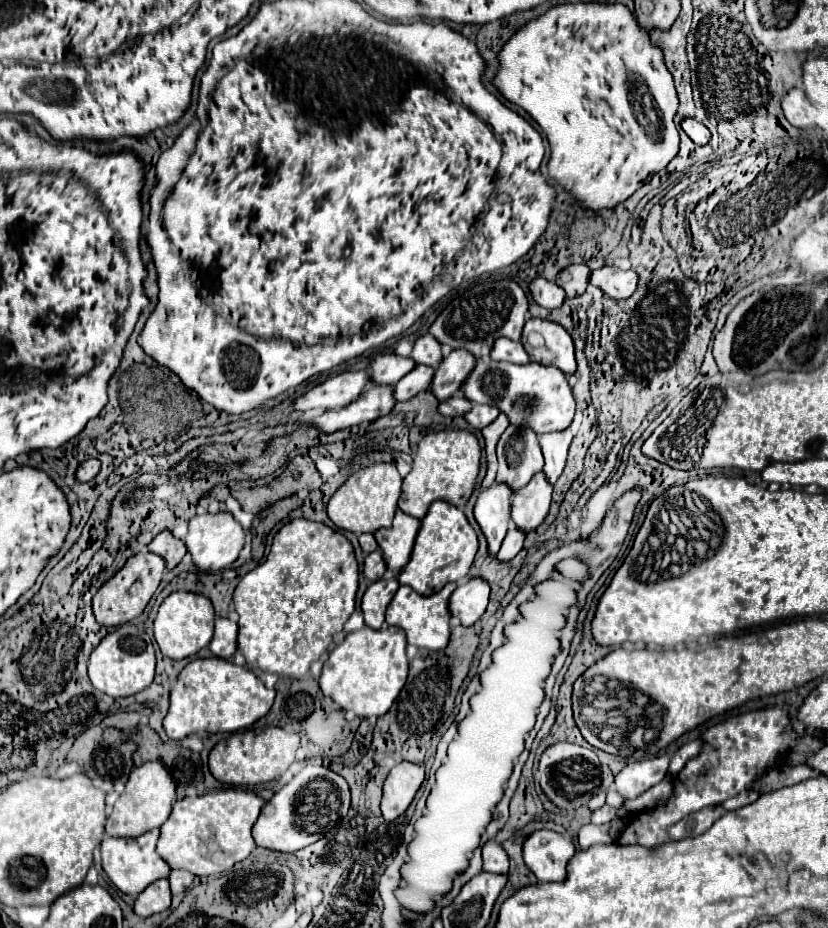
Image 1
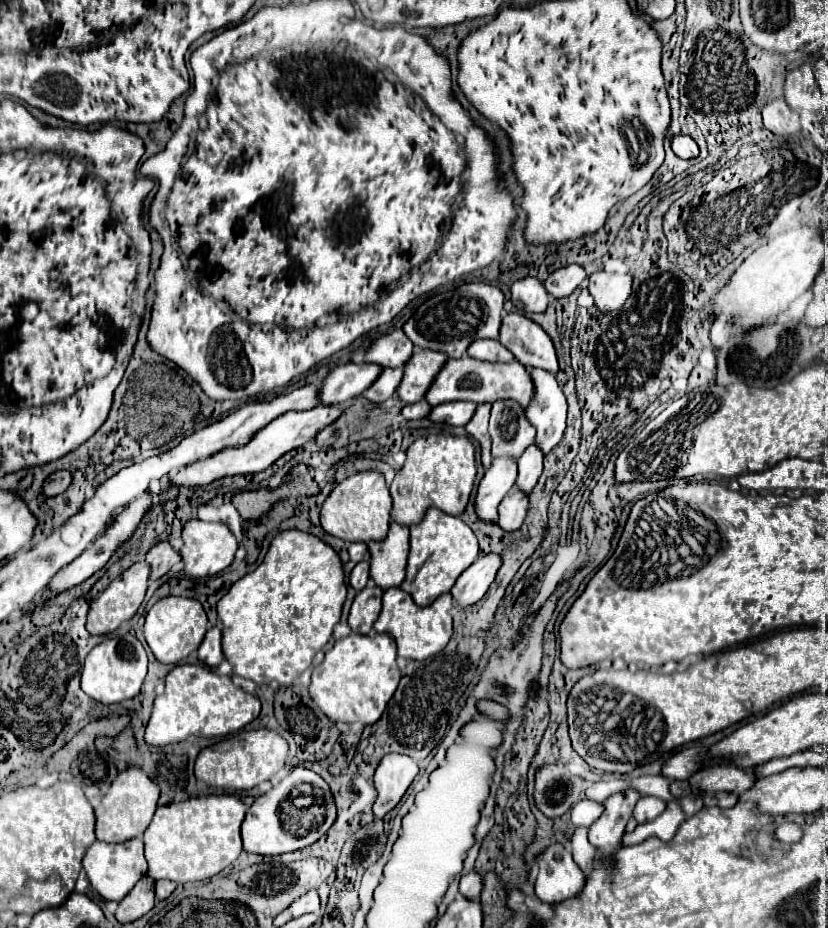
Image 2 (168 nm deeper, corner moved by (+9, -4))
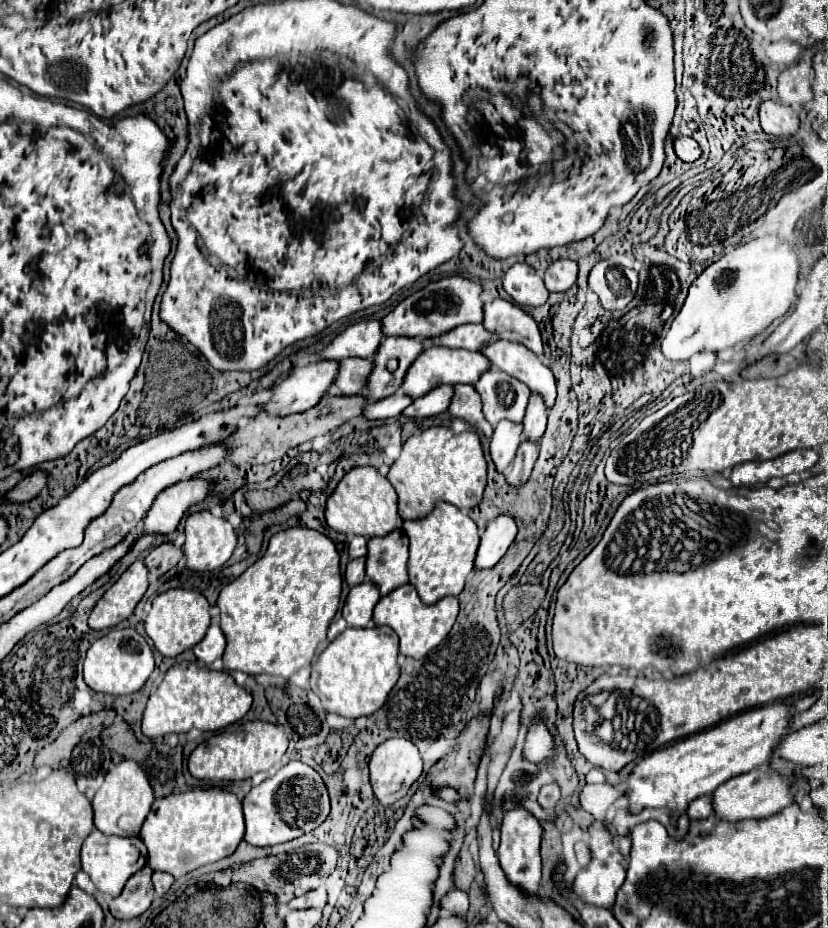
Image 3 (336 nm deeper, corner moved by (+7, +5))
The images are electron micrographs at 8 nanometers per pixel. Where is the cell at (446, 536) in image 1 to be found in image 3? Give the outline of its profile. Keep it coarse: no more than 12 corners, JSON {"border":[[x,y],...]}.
{"border":[[437,503],[405,521],[409,583],[457,597],[479,547],[475,521]]}

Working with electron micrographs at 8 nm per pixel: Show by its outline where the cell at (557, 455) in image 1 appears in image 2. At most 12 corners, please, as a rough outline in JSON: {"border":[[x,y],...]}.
{"border":[[529,372],[535,398],[525,414],[549,454],[565,434],[567,400],[553,374]]}

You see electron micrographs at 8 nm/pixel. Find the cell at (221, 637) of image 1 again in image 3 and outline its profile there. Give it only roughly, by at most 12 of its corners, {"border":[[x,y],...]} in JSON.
{"border":[[215,623],[193,647],[209,667],[225,651],[225,635]]}

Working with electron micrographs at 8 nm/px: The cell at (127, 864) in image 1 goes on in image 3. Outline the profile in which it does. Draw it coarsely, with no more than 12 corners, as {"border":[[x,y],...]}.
{"border":[[93,829],[81,865],[101,893],[121,895],[147,865],[139,837]]}

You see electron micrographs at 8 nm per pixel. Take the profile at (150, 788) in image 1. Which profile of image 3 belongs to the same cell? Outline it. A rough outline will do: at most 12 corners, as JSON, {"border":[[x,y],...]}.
{"border":[[135,761],[105,775],[91,801],[105,835],[137,837],[153,791]]}

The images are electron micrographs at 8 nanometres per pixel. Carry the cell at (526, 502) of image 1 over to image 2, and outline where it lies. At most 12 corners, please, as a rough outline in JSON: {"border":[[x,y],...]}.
{"border":[[533,444],[519,458],[515,486],[531,494],[543,470],[543,454]]}

